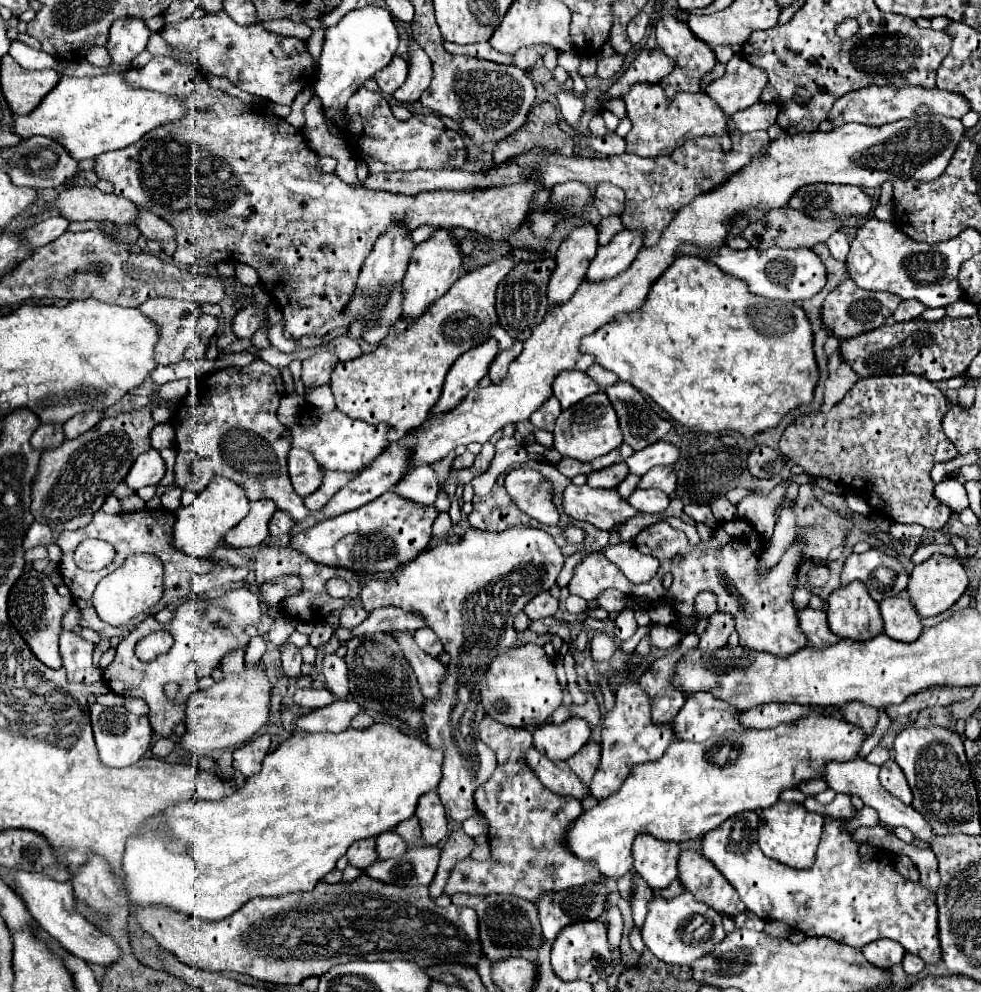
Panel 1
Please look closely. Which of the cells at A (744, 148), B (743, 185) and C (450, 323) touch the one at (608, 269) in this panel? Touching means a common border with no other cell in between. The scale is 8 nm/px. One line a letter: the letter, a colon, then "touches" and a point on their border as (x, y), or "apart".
A: touches (639, 231)
B: touches (619, 274)
C: apart

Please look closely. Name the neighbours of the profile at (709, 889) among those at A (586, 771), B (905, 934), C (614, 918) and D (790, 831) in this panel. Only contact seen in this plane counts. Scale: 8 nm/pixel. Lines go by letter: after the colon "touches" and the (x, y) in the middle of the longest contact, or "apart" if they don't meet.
A: apart
B: touches (724, 877)
C: apart
D: apart

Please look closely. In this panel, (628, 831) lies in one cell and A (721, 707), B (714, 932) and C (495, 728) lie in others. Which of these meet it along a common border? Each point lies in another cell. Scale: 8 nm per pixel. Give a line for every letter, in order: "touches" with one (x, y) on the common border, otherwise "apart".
A: touches (712, 736)
B: apart
C: touches (572, 852)

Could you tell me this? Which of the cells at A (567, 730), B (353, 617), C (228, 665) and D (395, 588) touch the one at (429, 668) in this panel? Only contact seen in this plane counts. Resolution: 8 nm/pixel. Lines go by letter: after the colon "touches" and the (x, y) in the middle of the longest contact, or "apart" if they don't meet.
A: apart
B: apart
C: apart
D: touches (439, 688)

